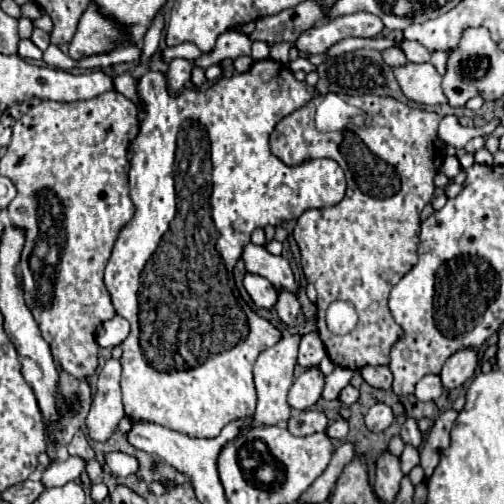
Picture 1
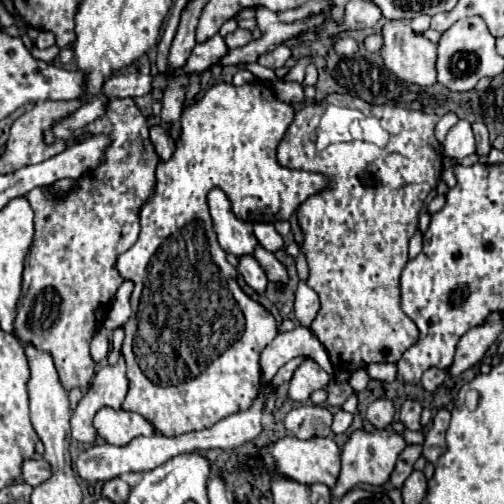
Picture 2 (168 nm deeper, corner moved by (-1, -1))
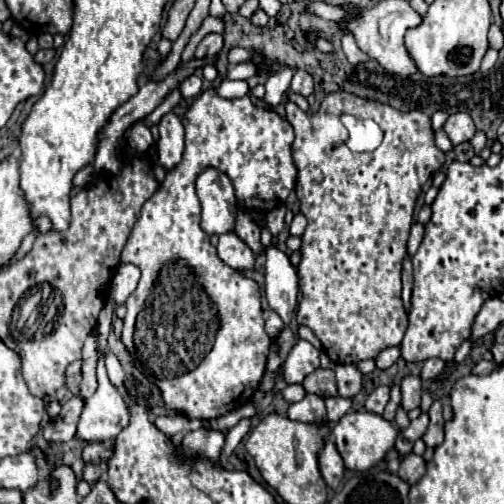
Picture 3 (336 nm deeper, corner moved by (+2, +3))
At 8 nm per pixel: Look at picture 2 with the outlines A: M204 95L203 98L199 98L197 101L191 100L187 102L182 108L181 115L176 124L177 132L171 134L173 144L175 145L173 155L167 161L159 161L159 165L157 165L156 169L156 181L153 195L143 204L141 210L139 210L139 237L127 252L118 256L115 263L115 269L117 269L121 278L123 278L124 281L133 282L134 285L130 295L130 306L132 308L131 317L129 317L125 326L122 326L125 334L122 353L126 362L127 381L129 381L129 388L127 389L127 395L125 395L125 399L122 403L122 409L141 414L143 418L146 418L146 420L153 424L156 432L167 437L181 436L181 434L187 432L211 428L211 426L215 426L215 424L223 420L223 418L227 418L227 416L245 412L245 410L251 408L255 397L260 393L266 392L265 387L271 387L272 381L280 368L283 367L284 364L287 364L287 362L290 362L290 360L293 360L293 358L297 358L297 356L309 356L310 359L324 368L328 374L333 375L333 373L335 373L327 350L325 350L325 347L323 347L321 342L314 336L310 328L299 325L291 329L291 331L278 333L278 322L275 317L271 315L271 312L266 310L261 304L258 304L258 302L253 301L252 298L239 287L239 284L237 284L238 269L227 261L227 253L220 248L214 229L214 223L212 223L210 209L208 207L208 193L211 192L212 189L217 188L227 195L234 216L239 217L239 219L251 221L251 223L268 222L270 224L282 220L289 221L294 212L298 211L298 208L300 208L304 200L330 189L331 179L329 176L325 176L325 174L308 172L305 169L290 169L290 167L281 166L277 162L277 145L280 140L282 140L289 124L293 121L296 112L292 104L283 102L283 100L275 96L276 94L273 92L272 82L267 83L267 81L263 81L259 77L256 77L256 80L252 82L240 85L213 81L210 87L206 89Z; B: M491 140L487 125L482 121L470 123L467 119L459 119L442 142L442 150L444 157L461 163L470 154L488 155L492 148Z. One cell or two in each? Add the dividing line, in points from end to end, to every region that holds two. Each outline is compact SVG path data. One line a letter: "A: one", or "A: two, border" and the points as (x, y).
A: two, border (277, 332), (262, 349), (258, 357), (260, 383), (262, 386), (260, 392)
B: two, border (471, 123), (470, 128), (476, 141), (476, 152)

